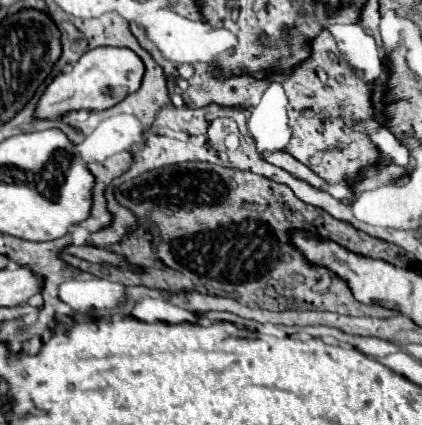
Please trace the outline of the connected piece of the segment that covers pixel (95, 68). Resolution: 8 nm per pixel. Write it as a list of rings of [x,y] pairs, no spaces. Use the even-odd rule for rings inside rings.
[[[100,46],[90,52],[86,52],[72,68],[72,72],[58,74],[44,94],[40,96],[34,118],[36,120],[56,120],[62,118],[68,112],[74,110],[108,110],[122,102],[128,94],[136,92],[144,74],[142,60],[126,48],[112,48],[112,46]]]

